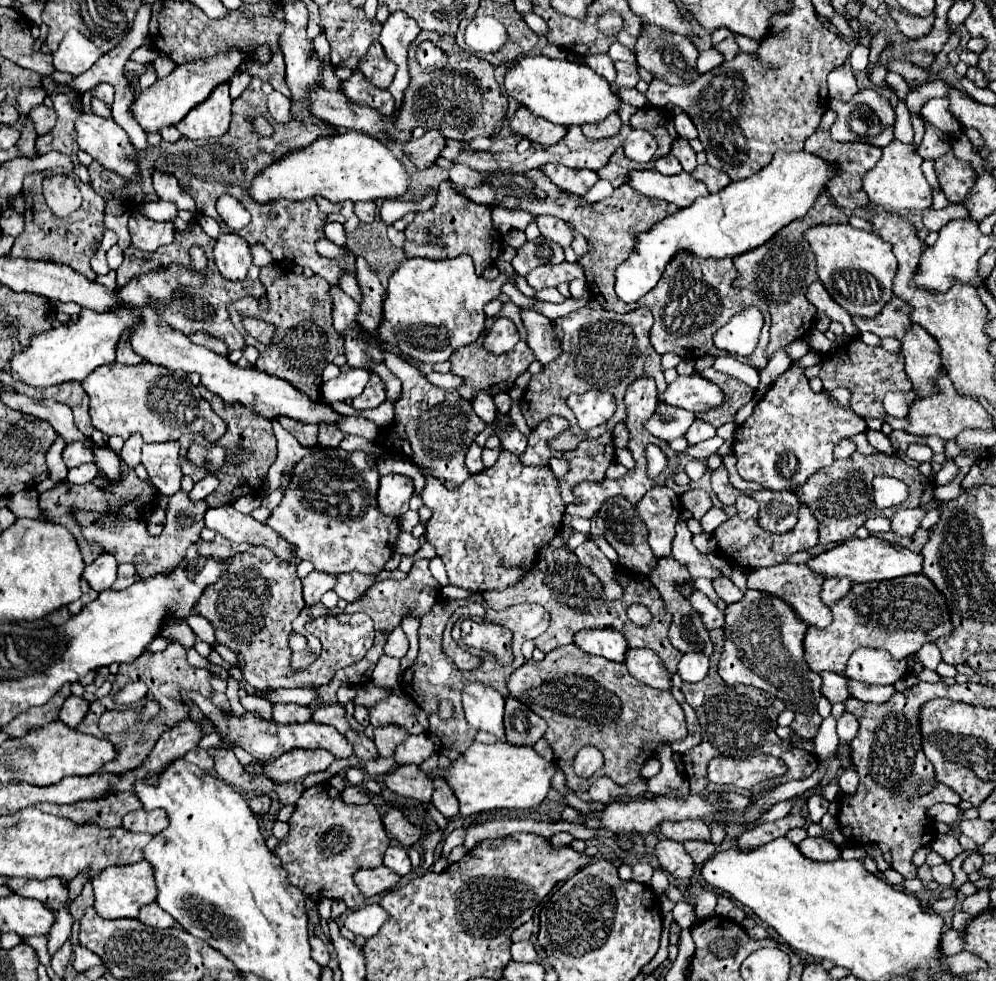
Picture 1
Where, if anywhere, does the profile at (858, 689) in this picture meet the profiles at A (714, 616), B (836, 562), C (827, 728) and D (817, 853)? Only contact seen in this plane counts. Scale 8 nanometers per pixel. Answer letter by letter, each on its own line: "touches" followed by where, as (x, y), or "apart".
A: apart
B: apart
C: apart
D: apart

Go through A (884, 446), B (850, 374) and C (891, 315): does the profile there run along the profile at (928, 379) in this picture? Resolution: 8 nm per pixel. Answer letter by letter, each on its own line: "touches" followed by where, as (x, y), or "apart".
A: apart
B: touches (905, 371)
C: touches (905, 331)

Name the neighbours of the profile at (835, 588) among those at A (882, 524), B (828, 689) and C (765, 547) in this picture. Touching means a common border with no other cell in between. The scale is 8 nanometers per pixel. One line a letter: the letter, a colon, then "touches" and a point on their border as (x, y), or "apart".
A: apart
B: apart
C: apart

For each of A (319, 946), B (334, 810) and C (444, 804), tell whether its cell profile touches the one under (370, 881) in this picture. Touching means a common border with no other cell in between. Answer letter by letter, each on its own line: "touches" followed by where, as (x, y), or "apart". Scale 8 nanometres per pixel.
A: apart
B: touches (357, 885)
C: apart

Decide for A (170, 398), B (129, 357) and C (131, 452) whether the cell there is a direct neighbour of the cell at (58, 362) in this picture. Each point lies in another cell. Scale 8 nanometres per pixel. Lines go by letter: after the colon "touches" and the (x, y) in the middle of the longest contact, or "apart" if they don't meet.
A: touches (95, 369)
B: touches (118, 341)
C: apart

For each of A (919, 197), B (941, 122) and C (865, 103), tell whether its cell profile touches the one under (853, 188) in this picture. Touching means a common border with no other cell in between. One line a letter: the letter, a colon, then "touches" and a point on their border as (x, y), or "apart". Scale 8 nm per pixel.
A: touches (864, 175)
B: apart
C: touches (849, 141)

